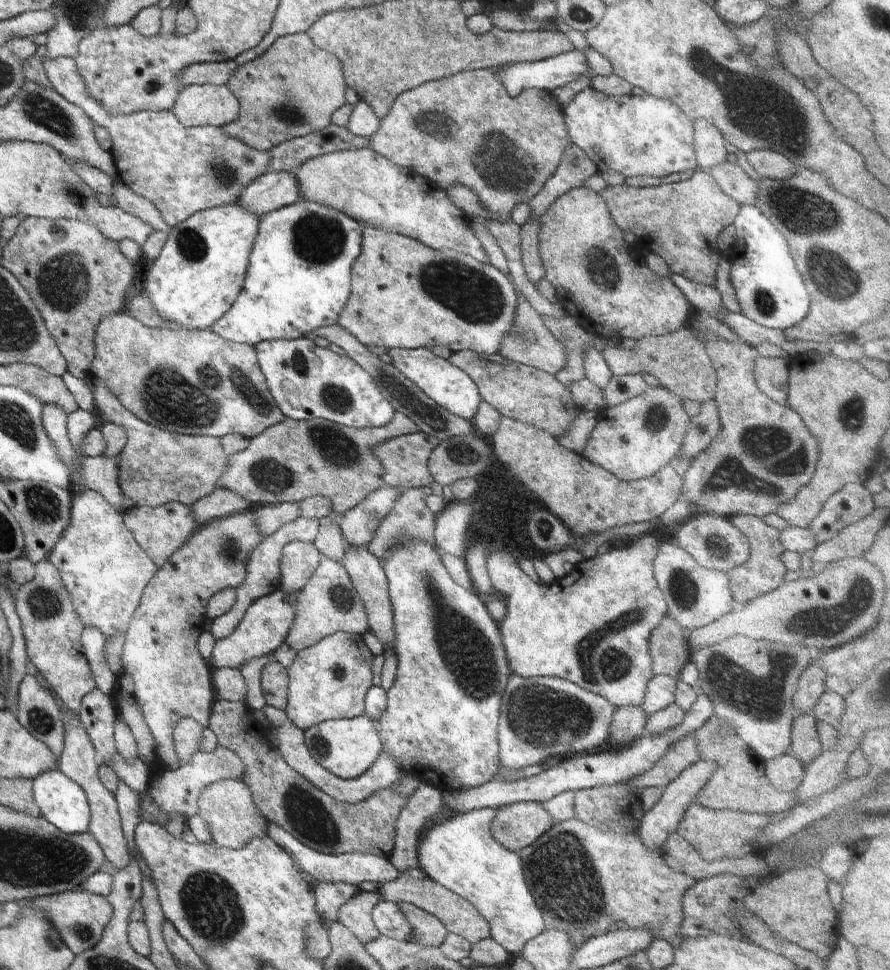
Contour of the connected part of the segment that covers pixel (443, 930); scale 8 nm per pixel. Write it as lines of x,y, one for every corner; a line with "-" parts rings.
396,903
412,927
410,942
439,947
447,937
447,928
434,916
410,903

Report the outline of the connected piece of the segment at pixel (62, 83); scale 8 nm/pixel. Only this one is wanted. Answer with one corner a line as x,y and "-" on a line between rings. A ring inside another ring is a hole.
44,56
42,62
45,73
54,90
57,93
60,93
60,96
63,96
68,102
79,106
92,119
92,122
94,122
95,125
102,126
102,128
105,128
108,131
108,134
110,134
114,147
109,152
114,156
115,164
120,172
117,177
121,180
122,184
129,186
138,196
143,196
146,200
150,200
162,215
164,222
170,228
184,222
189,216
192,216
198,211
205,211
206,209
236,203
243,187
248,186
253,180
256,180
256,177
264,175
268,170
270,164
269,151
257,151
247,144
244,144
241,140
233,139
232,136
225,134
223,127
185,127
180,124
180,121
172,114
172,111
138,111
131,115
110,115
107,110
89,94
83,78
78,72
78,65
76,64
75,59
68,57
51,59

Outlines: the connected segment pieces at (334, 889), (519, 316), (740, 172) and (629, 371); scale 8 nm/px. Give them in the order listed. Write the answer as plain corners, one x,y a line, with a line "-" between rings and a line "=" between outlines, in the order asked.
320,883
313,886
315,891
315,911
323,921
338,921
342,908
360,890
356,885
346,883
=
518,290
515,319
510,330
503,336
499,348
498,356
508,359
515,363
522,363
529,367
547,372
549,375
555,375
567,361
563,345
561,345
552,333
544,326
541,316
532,308
531,302
=
729,161
705,170
719,184
728,196
731,196
740,206
755,206
757,203
757,181
751,179
744,169
=
688,327
636,341
637,352
629,352
620,347
604,347
602,356
612,375
641,375
644,370
659,380
660,386
671,390
681,399
692,399
705,403
715,397
717,391
716,371
703,344

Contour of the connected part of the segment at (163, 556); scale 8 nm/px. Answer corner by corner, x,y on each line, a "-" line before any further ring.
169,502
155,508
126,508
122,519
140,548
152,559
158,569
166,564
166,561
191,537
191,534
199,526
192,509
179,502

